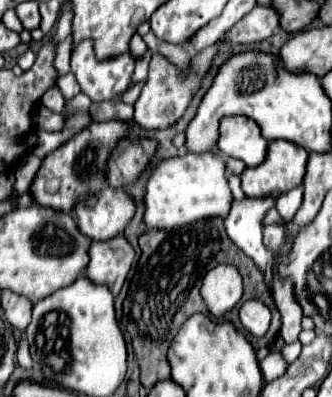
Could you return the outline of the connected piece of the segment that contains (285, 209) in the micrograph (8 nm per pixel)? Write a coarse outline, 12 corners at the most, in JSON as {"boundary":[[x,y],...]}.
{"boundary":[[302,185],[278,197],[276,209],[290,221],[302,203]]}

